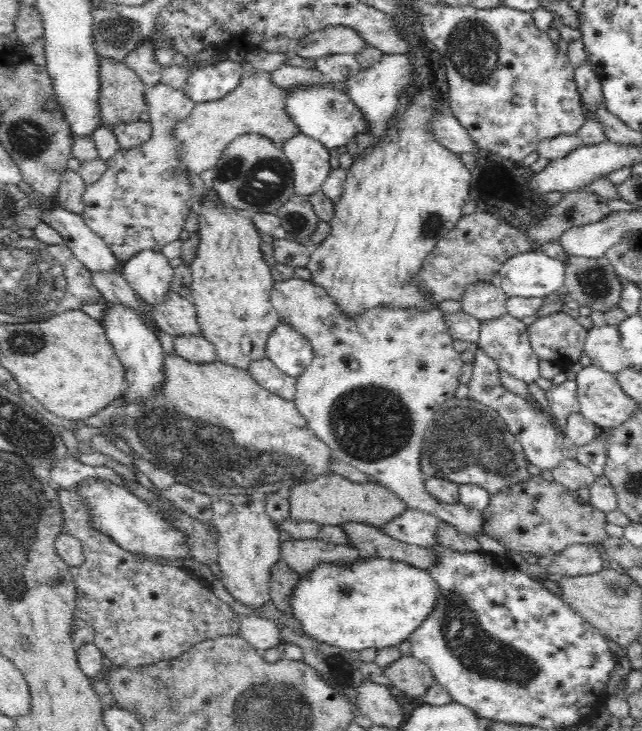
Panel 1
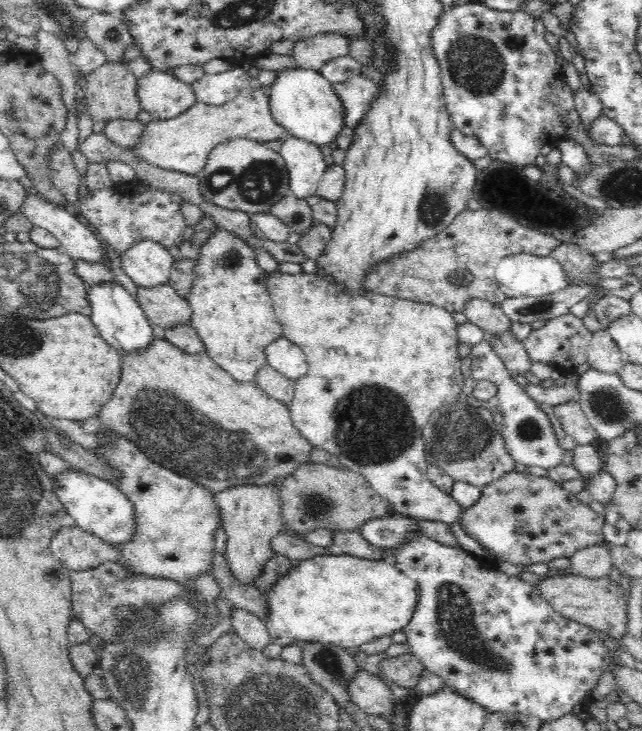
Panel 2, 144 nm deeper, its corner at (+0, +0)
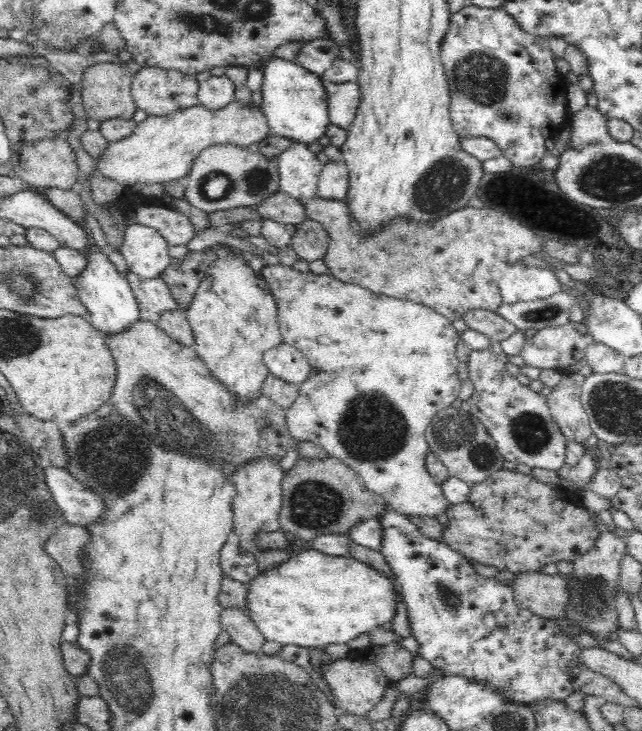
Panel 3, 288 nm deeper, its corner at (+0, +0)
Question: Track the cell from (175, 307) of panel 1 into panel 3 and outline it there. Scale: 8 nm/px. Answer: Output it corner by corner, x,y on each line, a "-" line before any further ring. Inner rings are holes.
128,270
126,280
132,286
136,304
140,306
142,320
158,322
158,318
160,318
160,314
164,314
164,310
178,310
176,300
172,298
166,282
160,276
158,278
140,278

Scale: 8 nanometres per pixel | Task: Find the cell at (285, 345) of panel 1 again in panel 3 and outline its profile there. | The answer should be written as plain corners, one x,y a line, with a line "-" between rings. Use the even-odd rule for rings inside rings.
280,344
268,350
264,354
264,364
276,378
298,386
306,382
312,372
312,366
304,356
304,352
292,344

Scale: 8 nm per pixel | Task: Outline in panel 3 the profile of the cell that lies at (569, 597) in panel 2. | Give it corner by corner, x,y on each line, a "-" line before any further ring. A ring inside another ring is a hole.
524,572
512,580
512,594
520,610
530,610
548,620
560,620
568,602
566,580
542,572

